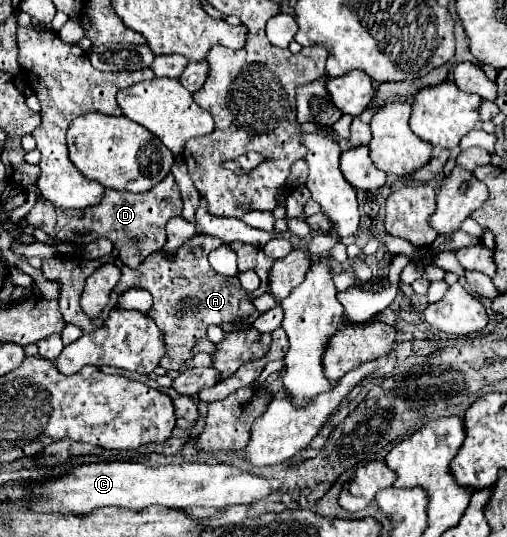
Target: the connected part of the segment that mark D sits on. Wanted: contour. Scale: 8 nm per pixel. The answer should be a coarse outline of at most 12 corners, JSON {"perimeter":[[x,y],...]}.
{"perimeter":[[169,174],[143,194],[107,190],[89,210],[37,196],[31,226],[67,244],[109,238],[143,260],[181,216]]}

